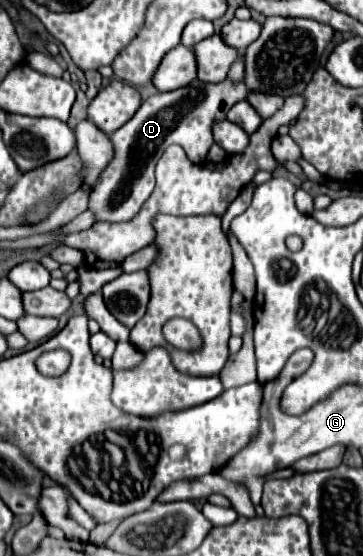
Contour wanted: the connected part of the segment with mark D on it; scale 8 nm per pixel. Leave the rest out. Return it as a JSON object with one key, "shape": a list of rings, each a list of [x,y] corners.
{"shape":[[[196,79],[192,85],[168,91],[168,93],[156,93],[150,99],[146,99],[140,109],[136,111],[136,115],[122,125],[118,131],[112,133],[112,143],[114,143],[114,159],[112,163],[106,167],[104,175],[100,177],[98,185],[92,189],[90,193],[90,209],[94,211],[98,221],[128,221],[132,219],[132,215],[136,215],[136,211],[140,211],[142,203],[148,199],[148,195],[154,189],[154,167],[156,161],[162,157],[164,149],[172,143],[180,145],[186,153],[188,159],[194,163],[202,163],[204,157],[208,155],[208,147],[214,143],[212,139],[212,123],[214,121],[222,121],[226,119],[226,113],[230,111],[230,107],[242,99],[246,99],[248,89],[244,85],[244,81],[234,83],[230,79],[224,79],[220,83],[202,83],[200,79]]]}

